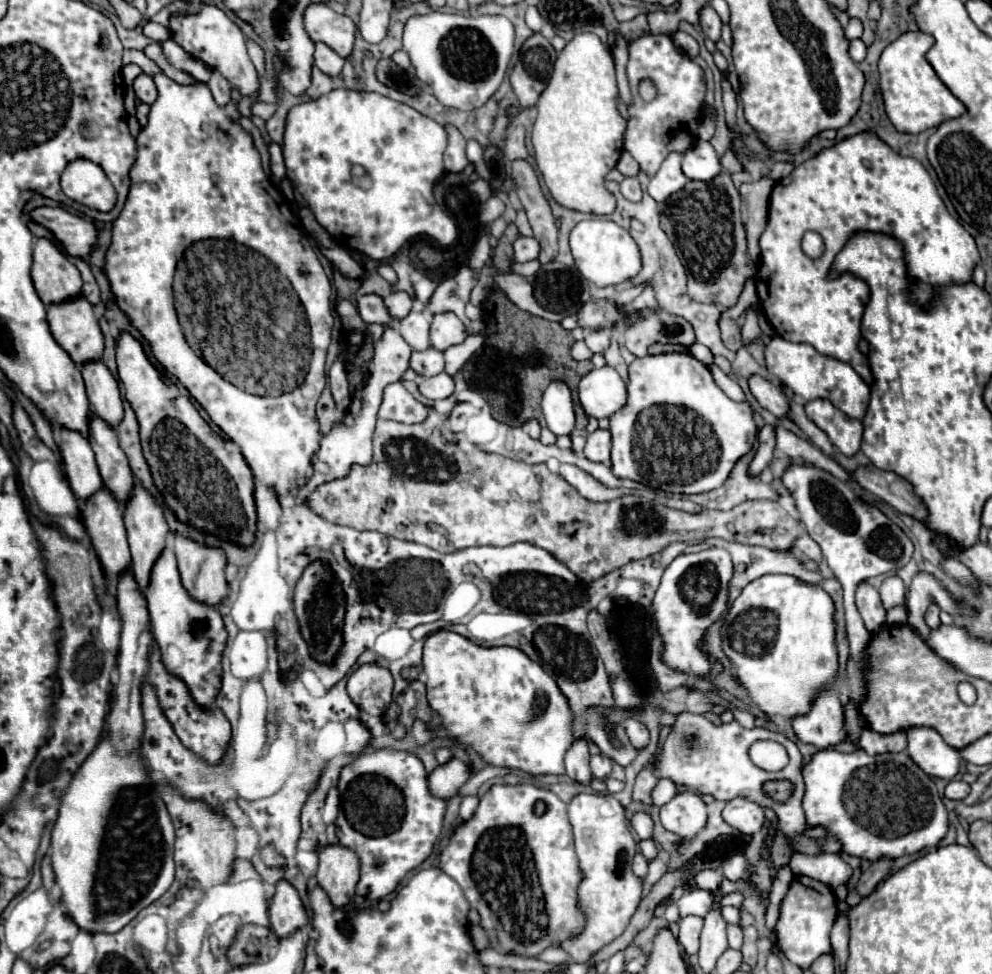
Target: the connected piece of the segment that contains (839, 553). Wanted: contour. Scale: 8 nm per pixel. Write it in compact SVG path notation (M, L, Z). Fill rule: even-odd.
M791 465L783 475L783 485L793 495L799 519L809 533L809 537L819 543L821 553L835 573L835 577L843 585L845 593L845 619L847 619L847 633L851 643L851 653L855 657L855 663L859 669L865 667L865 651L871 635L866 630L863 620L857 611L855 604L855 589L861 581L889 573L889 569L901 569L909 563L913 555L913 543L909 537L893 523L889 521L875 505L863 503L851 487L829 475L827 471L819 467L809 465ZM879 565L879 567L875 567Z

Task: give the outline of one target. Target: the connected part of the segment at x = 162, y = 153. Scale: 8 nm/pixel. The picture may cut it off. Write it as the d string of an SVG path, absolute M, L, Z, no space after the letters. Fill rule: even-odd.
M163 73L151 75L157 87L157 101L151 105L147 115L147 127L141 129L137 141L137 161L131 167L131 189L125 201L125 207L117 221L113 223L113 241L107 251L105 273L111 283L111 291L117 299L117 305L131 319L131 323L141 331L141 335L151 343L151 351L157 361L175 375L187 391L197 399L197 403L209 413L209 417L221 427L221 431L239 445L247 465L253 475L271 487L275 495L285 495L293 487L297 487L307 473L311 471L311 459L319 449L321 433L315 417L315 405L325 387L325 357L327 347L331 343L331 285L329 279L309 243L309 235L303 231L301 221L291 213L291 209L279 197L277 185L265 175L261 167L259 151L253 145L253 137L239 123L239 107L237 101L227 101L225 105L217 105L207 83L179 85L171 81ZM205 239L233 239L243 241L243 245L251 245L251 249L259 251L265 257L271 257L275 265L279 265L281 273L287 273L291 285L295 285L295 293L303 301L307 309L307 321L311 329L313 357L311 367L305 381L291 393L283 393L279 397L259 397L249 395L223 377L215 373L203 359L199 359L193 349L187 345L183 331L177 321L171 281L175 273L175 261L183 255L183 249L191 245L191 241Z

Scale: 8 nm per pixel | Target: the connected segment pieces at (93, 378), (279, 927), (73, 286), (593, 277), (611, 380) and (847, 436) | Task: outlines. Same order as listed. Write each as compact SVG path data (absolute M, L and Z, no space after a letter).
M87 361L81 365L81 373L85 379L85 389L93 411L103 417L113 429L123 419L123 405L119 383L107 369L107 365L99 361Z
M281 879L277 883L277 891L271 899L271 929L273 929L273 933L277 937L287 937L307 923L309 923L309 917L299 899L297 889L289 881Z
M35 239L31 277L43 303L61 303L81 293L77 267L49 239Z
M595 217L577 223L569 235L569 247L579 273L583 273L583 277L587 277L587 281L595 283L597 287L609 287L629 281L641 269L641 255L633 237L607 217Z
M609 365L589 371L579 381L579 403L585 409L587 417L595 419L611 417L625 405L625 399L627 399L625 381Z
M827 399L809 401L805 405L805 413L819 429L827 433L829 441L845 457L853 457L859 451L861 437L863 437L863 425L859 419L845 415Z

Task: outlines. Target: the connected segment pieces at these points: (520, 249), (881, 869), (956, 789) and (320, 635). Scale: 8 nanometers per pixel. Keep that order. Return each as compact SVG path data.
M521 237L515 241L513 249L515 249L515 259L517 259L519 263L537 259L537 255L539 255L539 245L525 245L525 243L521 243Z
M881 857L879 861L871 863L871 867L861 873L861 879L857 883L859 895L867 897L875 889L875 885L891 871L891 867L893 867L893 859L889 859L889 857Z
M949 781L949 785L945 787L945 797L961 801L961 799L965 799L969 795L969 789L971 787L965 781Z
M323 561L311 563L305 569L295 589L295 615L305 641L309 641L309 651L317 661L331 663L331 659L335 659L335 655L339 653L339 647L343 643L341 627L343 627L345 605L347 605L347 599L345 599L343 587L335 579L335 575L329 571L329 567Z

